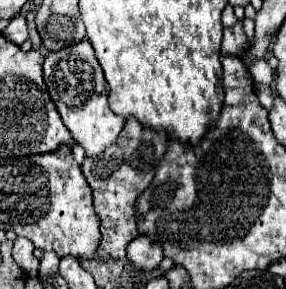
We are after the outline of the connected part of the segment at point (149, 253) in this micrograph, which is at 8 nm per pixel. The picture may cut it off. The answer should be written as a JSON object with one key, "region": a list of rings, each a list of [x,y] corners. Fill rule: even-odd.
{"region":[[[139,235],[129,243],[127,257],[137,269],[153,271],[159,267],[161,259],[163,259],[163,247],[161,247],[161,243],[153,241],[151,237]]]}

